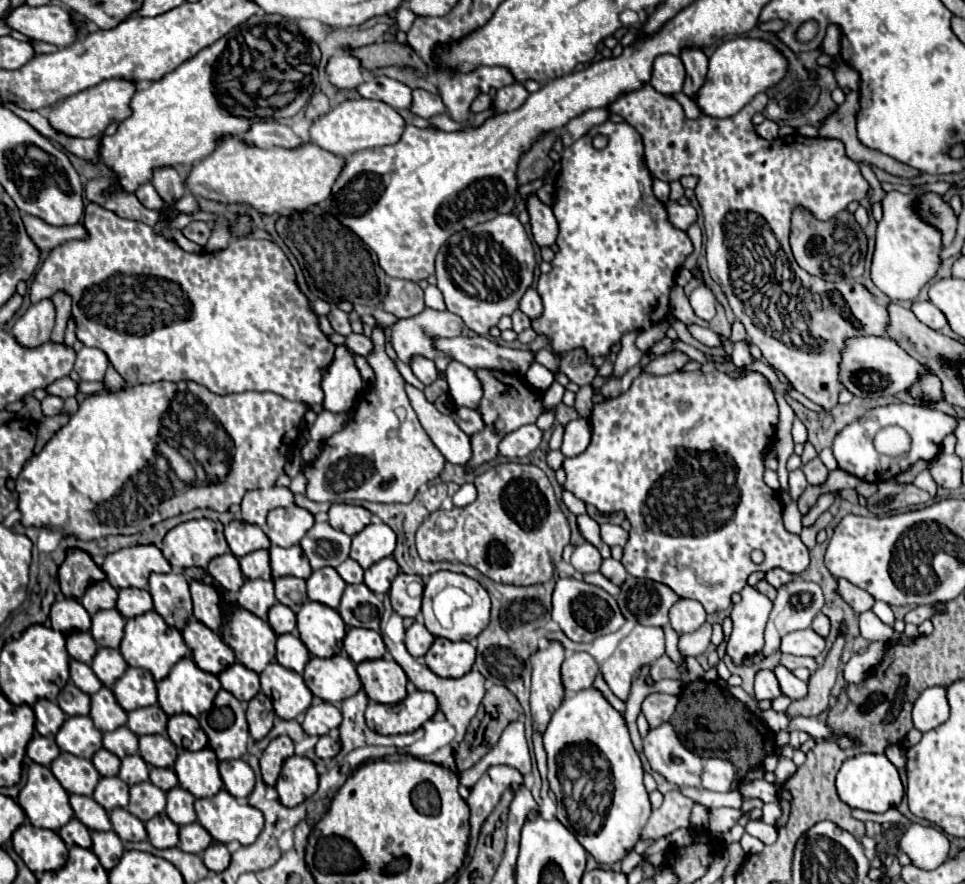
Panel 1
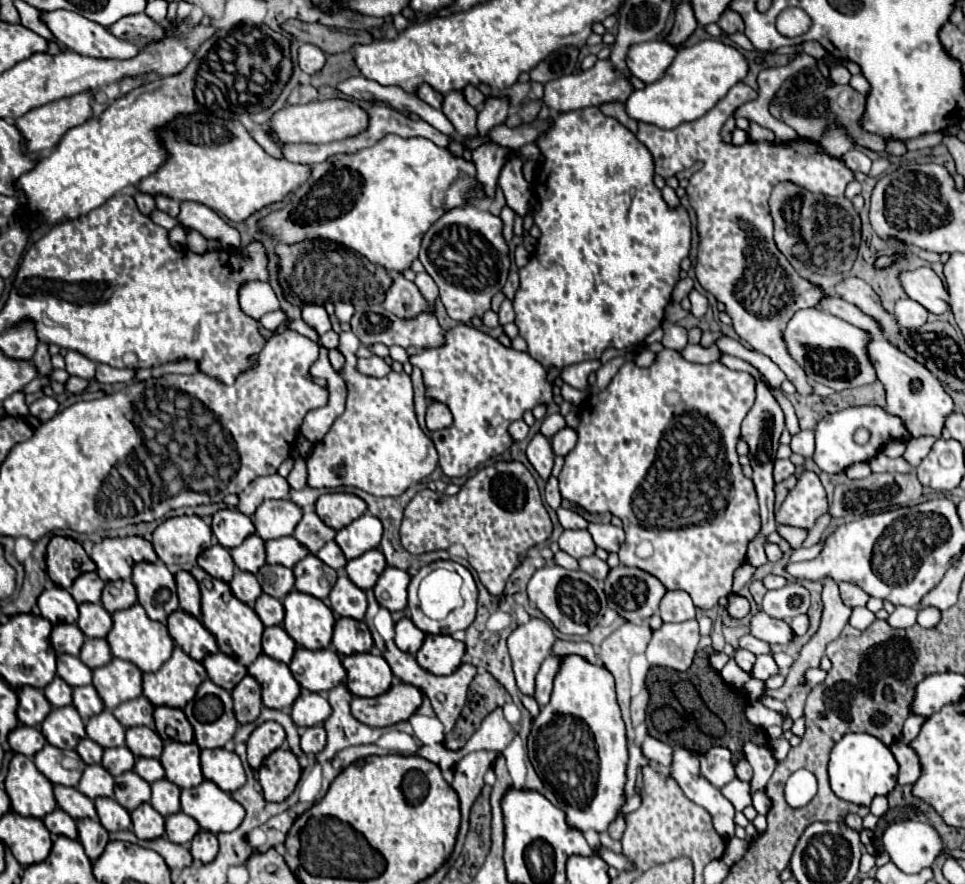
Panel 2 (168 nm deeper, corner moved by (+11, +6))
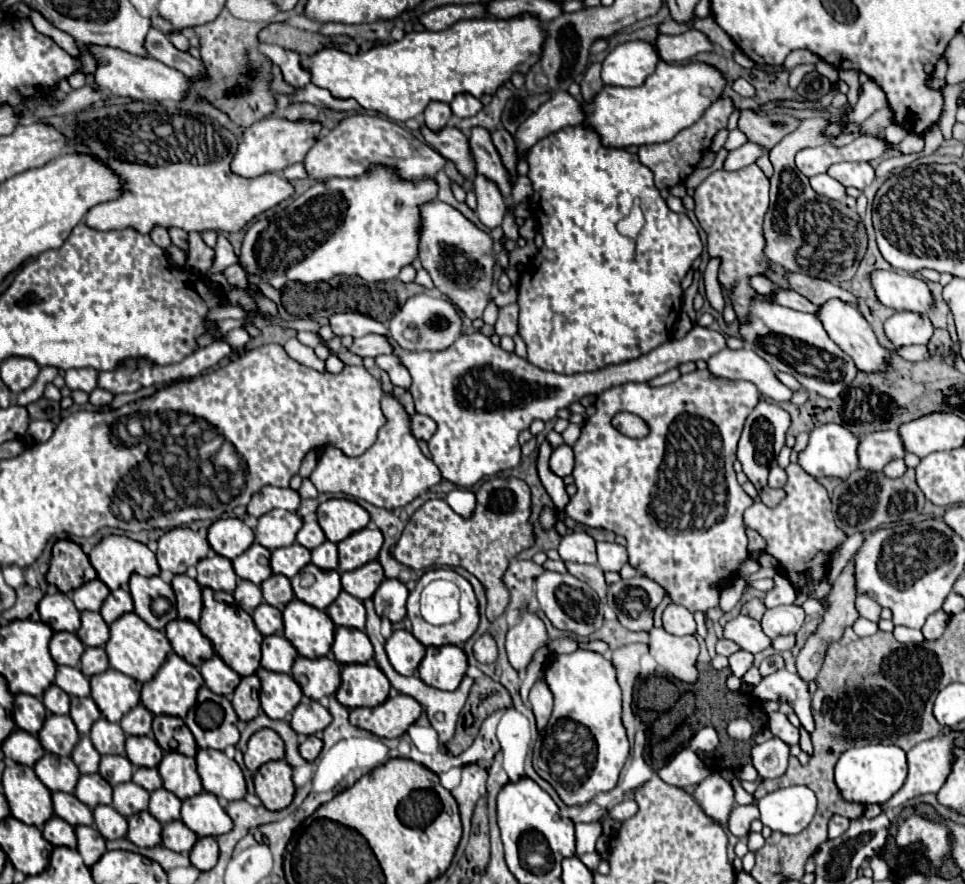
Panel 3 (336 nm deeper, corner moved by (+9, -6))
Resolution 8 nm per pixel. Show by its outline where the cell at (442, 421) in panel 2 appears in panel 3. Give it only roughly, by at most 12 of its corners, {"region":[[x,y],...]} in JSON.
{"region":[[411,416],[417,440],[429,440],[437,432],[435,420]]}

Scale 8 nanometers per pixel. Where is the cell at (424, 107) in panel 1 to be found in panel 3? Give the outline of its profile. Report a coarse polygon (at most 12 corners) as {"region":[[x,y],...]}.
{"region":[[431,102],[425,108],[425,124],[439,130],[453,116],[443,102]]}

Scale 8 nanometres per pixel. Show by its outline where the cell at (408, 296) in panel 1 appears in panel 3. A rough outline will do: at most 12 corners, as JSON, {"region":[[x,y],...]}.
{"region":[[411,296],[389,320],[407,352],[443,350],[461,336],[449,300]]}

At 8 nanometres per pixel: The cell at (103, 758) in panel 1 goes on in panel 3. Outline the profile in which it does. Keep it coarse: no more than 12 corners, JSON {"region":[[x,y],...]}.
{"region":[[87,736],[71,758],[81,774],[99,770],[101,754]]}

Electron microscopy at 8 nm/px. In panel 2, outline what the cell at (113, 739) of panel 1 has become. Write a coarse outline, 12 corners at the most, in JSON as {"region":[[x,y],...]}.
{"region":[[109,710],[91,716],[87,736],[103,748],[125,744],[125,726]]}

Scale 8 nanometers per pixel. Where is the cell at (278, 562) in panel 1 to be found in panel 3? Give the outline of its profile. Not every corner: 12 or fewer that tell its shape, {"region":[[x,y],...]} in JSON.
{"region":[[301,544],[271,552],[273,574],[293,578],[311,562]]}

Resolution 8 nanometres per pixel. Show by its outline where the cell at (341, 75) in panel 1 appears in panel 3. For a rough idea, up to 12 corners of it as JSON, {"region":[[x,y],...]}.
{"region":[[287,52],[281,66],[289,84],[303,88],[311,74],[301,62],[301,54]]}

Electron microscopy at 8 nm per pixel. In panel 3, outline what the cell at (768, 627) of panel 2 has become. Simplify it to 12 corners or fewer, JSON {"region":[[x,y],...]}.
{"region":[[737,616],[725,626],[725,638],[757,654],[773,644],[761,624]]}

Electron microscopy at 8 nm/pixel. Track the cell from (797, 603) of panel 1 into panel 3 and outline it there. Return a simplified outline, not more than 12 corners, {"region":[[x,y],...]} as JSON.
{"region":[[801,606],[765,610],[761,626],[769,638],[797,634],[805,622]]}

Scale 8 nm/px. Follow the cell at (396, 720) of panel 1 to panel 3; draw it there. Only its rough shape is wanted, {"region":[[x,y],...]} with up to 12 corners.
{"region":[[397,694],[353,708],[349,722],[379,738],[399,738],[419,718],[415,698]]}

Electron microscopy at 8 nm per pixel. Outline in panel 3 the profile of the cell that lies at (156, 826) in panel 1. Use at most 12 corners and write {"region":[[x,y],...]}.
{"region":[[149,812],[129,818],[127,838],[139,848],[161,844],[161,824]]}

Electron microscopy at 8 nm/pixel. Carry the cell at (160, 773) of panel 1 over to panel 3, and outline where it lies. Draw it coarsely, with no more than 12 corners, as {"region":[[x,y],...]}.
{"region":[[137,768],[133,782],[147,792],[163,786],[157,768]]}

